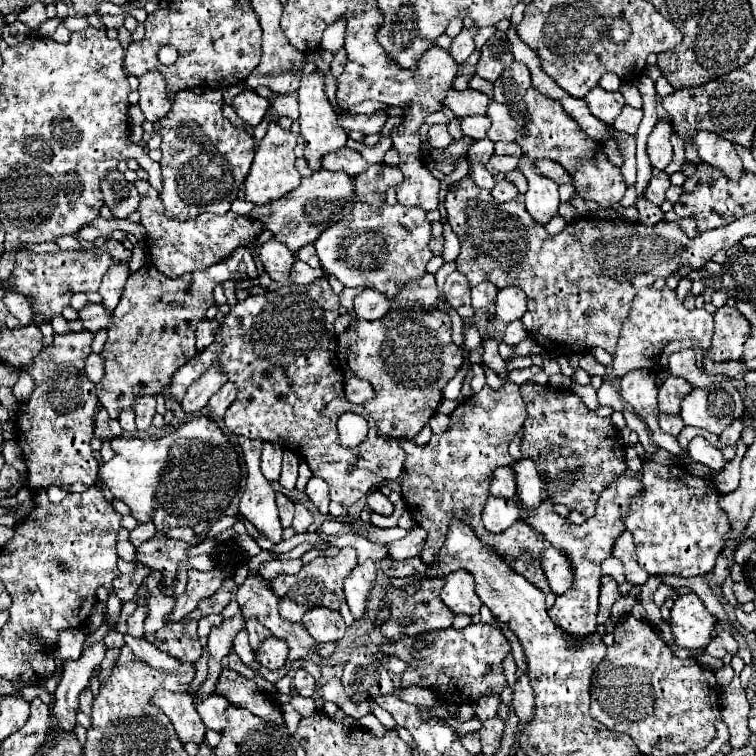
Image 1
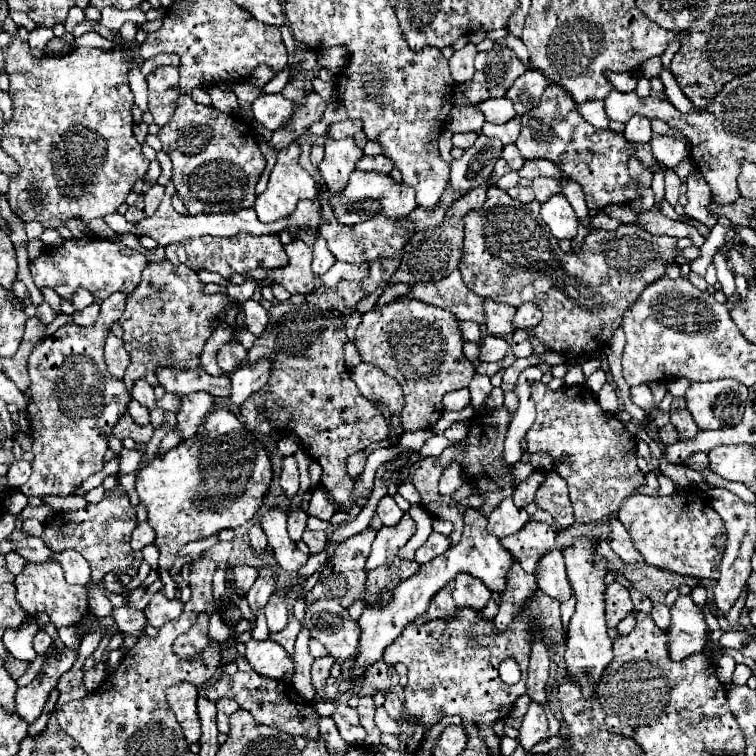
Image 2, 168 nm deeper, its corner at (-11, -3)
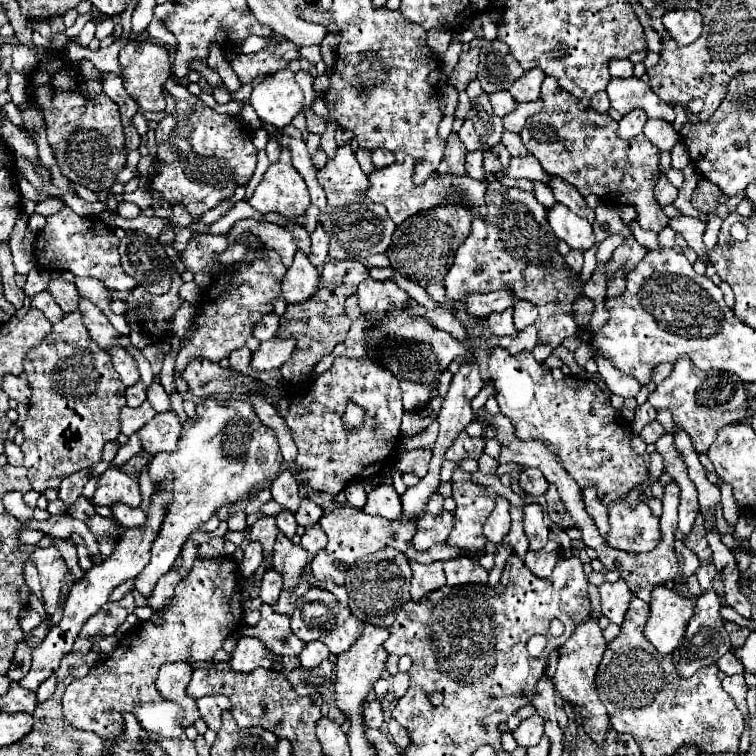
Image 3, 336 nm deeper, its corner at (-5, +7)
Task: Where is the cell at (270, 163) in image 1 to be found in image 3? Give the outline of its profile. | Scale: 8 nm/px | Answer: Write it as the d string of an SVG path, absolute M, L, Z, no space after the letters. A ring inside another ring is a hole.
M281 150L281 158L269 166L263 180L255 188L249 204L259 212L279 212L285 218L303 214L309 206L305 180L293 170L289 150Z

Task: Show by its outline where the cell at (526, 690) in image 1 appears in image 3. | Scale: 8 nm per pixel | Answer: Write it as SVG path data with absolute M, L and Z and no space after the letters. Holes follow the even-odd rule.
M535 712L527 720L521 720L521 724L513 732L513 736L515 736L517 744L523 746L523 748L537 744L541 740L541 736L543 736L543 718Z

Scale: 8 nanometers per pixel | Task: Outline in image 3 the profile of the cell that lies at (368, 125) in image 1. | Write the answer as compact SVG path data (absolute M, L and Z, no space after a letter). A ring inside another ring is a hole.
M305 110L305 116L307 116L307 130L309 132L315 132L315 134L323 134L325 128L327 128L327 120L313 114L311 110Z

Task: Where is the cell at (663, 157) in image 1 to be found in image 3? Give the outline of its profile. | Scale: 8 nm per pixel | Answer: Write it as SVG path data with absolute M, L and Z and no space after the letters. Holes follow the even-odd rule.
M647 120L645 124L645 136L659 148L659 150L673 150L675 144L679 144L679 134L675 132L673 124L665 120Z

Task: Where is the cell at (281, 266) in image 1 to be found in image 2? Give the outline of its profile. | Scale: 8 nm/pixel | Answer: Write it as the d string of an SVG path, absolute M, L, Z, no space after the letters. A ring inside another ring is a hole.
M293 240L287 246L289 264L285 268L267 270L267 276L275 278L291 294L311 294L315 290L315 274L311 270L311 248L301 240Z

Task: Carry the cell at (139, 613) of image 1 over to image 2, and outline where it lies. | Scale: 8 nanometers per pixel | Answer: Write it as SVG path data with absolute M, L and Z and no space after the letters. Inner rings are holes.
M163 592L153 594L149 606L145 608L147 622L149 622L151 626L155 626L155 628L161 628L165 622L175 620L181 612L183 612L183 602L181 602L179 598L167 600L167 598L163 596Z

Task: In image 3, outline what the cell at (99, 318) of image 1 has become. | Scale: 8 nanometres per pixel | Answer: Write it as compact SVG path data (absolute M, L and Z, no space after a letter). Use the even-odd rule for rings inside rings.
M53 278L47 286L47 292L53 294L55 302L61 306L63 312L77 312L77 306L79 306L79 300L81 300L81 294L77 290L75 284L71 282L65 282L61 278Z

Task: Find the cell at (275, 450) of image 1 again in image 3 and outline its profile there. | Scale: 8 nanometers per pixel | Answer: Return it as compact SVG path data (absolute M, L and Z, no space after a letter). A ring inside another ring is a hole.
M291 468L283 470L271 484L271 494L273 494L273 500L279 502L285 510L291 510L291 512L297 512L299 508L299 492L297 492L297 478L293 474Z

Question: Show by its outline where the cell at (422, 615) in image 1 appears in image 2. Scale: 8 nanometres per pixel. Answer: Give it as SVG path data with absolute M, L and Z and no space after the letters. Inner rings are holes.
M449 582L447 586L443 586L443 588L431 598L427 612L425 612L423 616L419 616L419 620L415 620L415 624L417 624L417 622L425 624L425 622L429 622L429 620L453 616L457 606L455 606L455 602L453 602L453 598L451 598L451 592L453 592L453 584Z

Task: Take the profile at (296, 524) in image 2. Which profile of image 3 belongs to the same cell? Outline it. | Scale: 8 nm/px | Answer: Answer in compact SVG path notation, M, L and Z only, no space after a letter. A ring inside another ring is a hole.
M281 510L275 518L277 518L277 528L279 528L287 538L293 538L293 536L295 536L295 530L297 530L295 514L289 512L289 510Z

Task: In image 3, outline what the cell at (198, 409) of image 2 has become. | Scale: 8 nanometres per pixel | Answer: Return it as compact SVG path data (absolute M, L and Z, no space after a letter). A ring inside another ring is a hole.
M175 410L161 412L153 418L153 422L147 422L137 434L143 442L143 448L149 452L173 452L177 450L177 440L183 430L183 422L175 414Z

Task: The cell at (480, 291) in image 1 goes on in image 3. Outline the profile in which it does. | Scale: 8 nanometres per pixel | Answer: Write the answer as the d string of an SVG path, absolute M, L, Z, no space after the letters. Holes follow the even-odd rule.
M513 308L489 314L487 322L495 336L515 336L517 334L517 328L513 326Z

